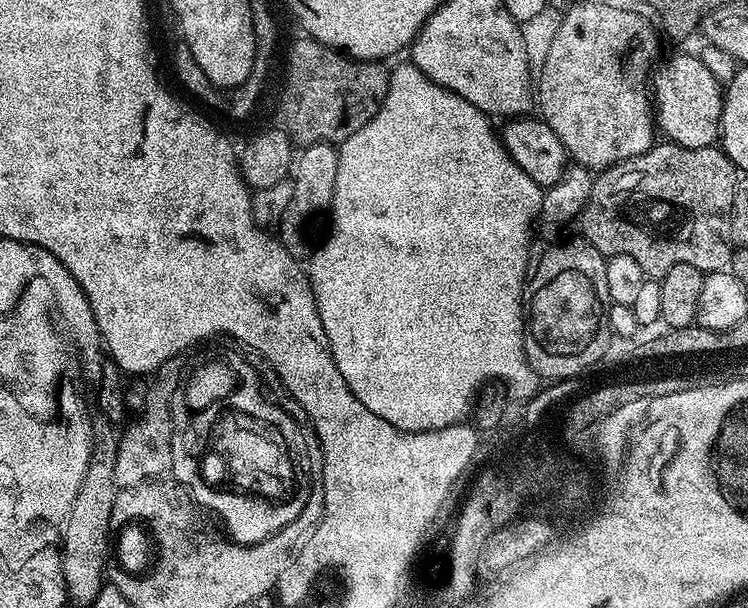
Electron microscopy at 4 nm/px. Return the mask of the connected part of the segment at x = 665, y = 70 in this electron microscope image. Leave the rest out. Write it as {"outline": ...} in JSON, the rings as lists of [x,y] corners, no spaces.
{"outline":[[[699,55],[672,56],[664,65],[662,64],[655,69],[650,80],[650,95],[654,101],[654,119],[659,131],[665,132],[668,135],[665,137],[671,143],[681,144],[687,148],[713,147],[720,139],[720,118],[724,109],[725,89],[718,82],[718,78],[714,78],[714,74],[710,74],[710,70],[706,70]]]}

